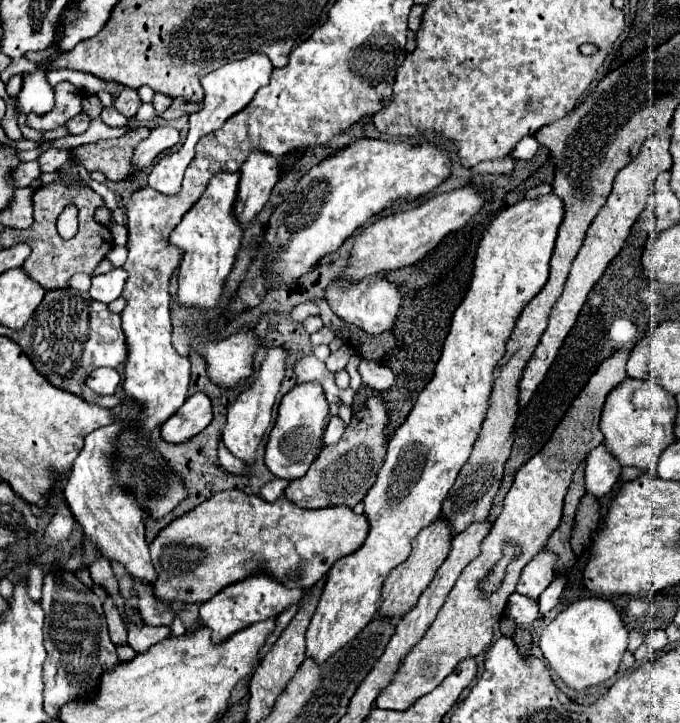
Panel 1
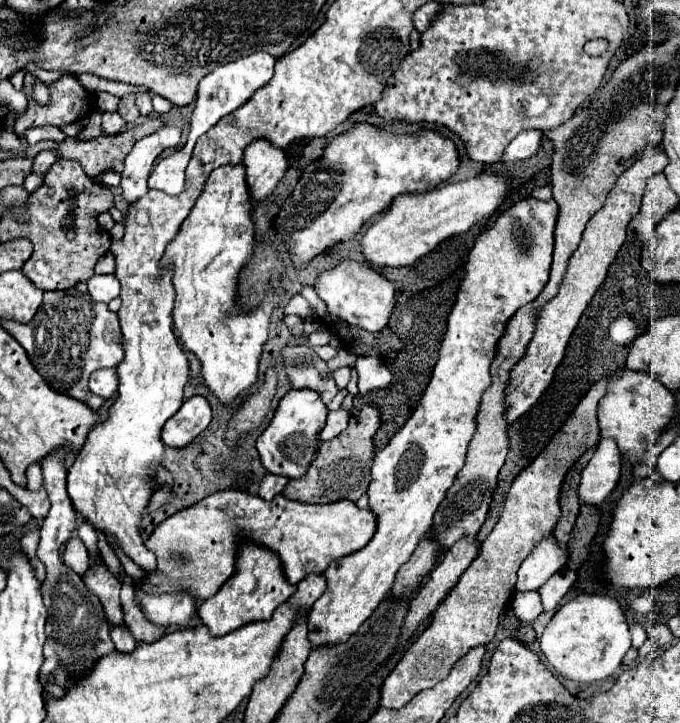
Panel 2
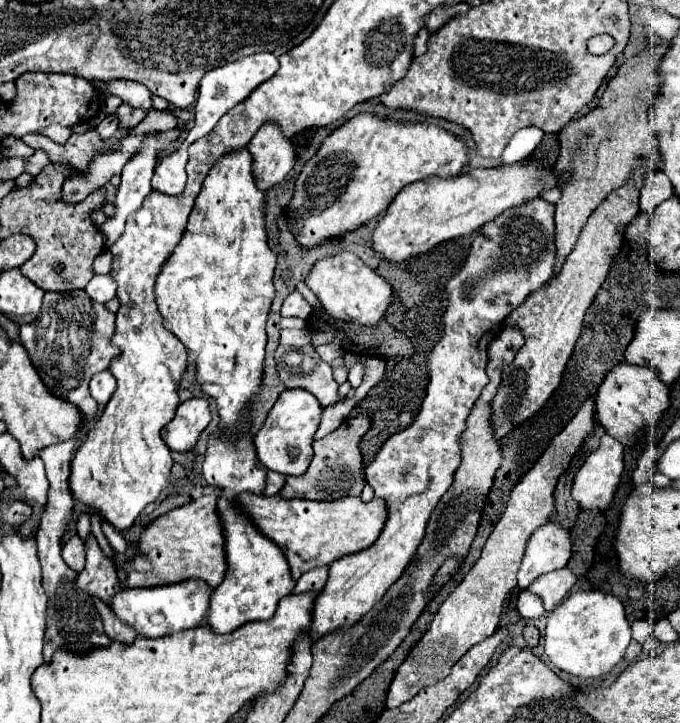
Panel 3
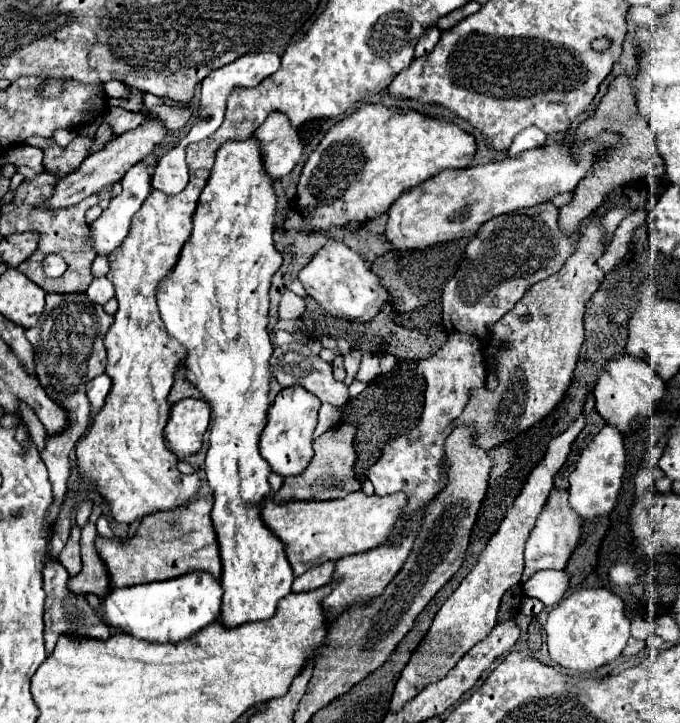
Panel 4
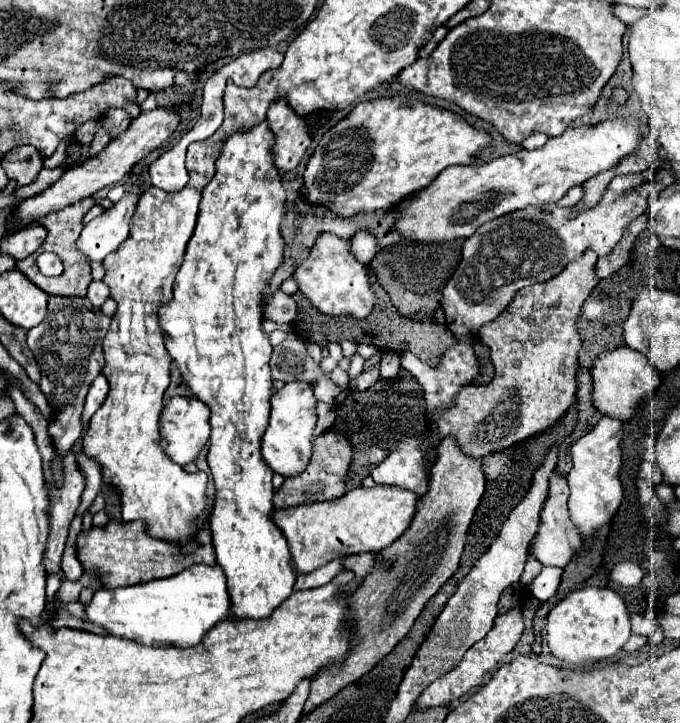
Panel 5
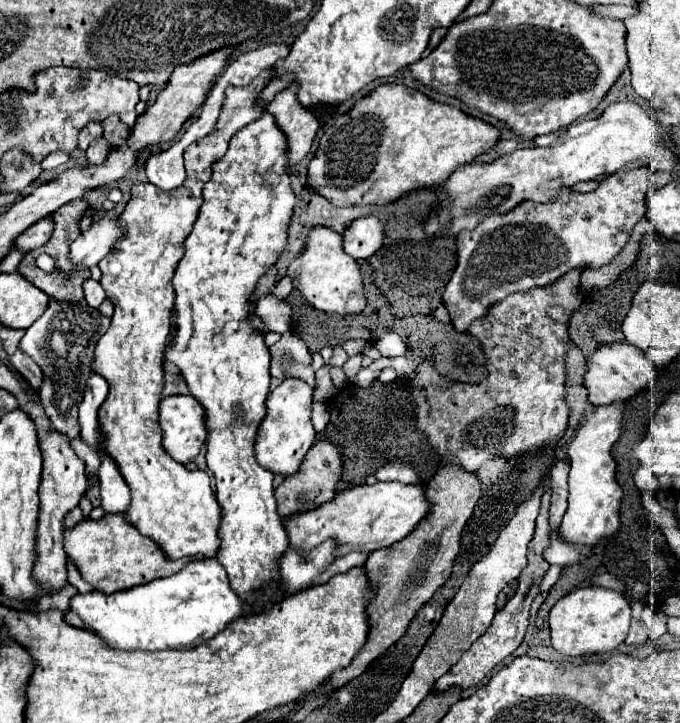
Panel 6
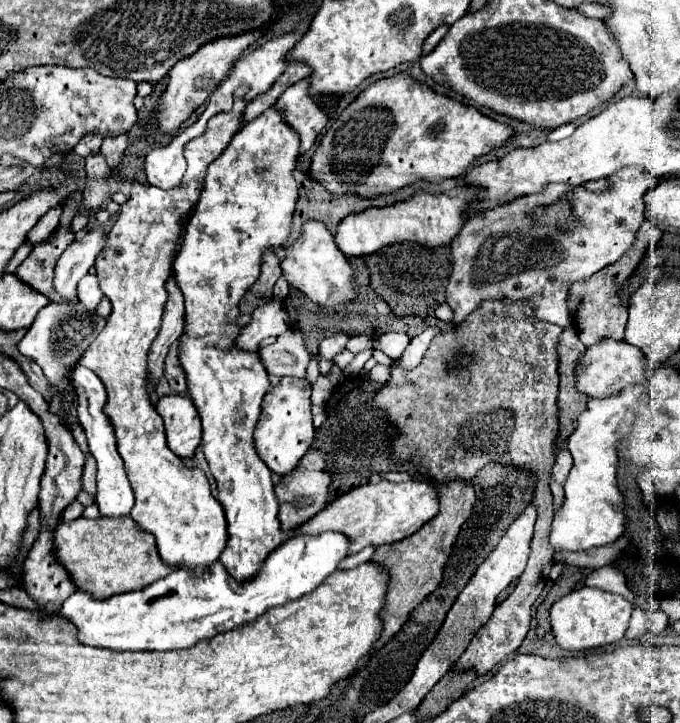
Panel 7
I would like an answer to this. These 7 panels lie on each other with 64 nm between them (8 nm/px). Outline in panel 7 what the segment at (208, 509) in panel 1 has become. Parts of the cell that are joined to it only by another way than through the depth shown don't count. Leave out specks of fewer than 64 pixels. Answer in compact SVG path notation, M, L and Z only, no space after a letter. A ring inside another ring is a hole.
M410 480L404 484L394 482L378 482L358 486L344 496L338 496L330 504L326 504L316 516L300 524L292 536L320 536L320 532L342 532L348 540L360 538L360 550L366 546L384 546L412 536L418 528L422 528L432 516L438 512L436 488L428 482ZM130 516L96 520L78 518L70 524L60 522L54 532L54 548L76 588L92 594L94 598L110 598L114 594L146 588L176 570L160 560L154 536L140 532Z

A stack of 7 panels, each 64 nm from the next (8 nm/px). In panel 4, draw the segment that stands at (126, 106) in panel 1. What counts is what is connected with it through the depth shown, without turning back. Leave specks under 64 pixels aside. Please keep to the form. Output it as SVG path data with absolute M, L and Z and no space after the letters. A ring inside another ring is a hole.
M110 108L104 114L104 120L112 124L112 128L114 128L116 134L122 134L122 132L128 132L132 128L138 128L140 122L144 120L144 112L142 110L130 112L126 108Z

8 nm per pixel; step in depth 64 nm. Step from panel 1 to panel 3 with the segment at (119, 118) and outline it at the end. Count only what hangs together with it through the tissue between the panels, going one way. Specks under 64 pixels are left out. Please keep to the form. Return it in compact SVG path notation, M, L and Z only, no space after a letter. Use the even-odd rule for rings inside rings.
M108 114L98 126L96 126L96 132L108 140L108 138L114 138L118 134L118 120L116 120L116 114Z

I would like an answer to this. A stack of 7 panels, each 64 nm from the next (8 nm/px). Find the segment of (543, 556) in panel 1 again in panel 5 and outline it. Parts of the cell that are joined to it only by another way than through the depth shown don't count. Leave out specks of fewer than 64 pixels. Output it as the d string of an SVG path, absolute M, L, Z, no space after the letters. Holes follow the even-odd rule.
M552 474L550 476L550 494L548 494L548 500L546 500L542 512L540 512L540 526L536 530L536 538L532 538L530 548L528 548L528 552L532 556L536 556L536 560L542 566L564 568L572 560L572 556L582 550L582 538L580 538L580 532L576 532L576 526L572 524L572 520L568 516L566 500L568 500L566 478Z

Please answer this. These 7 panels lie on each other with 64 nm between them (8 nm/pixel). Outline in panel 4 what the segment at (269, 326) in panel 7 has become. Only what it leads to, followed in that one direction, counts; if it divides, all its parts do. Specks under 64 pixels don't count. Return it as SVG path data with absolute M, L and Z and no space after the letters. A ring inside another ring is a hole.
M286 290L282 294L282 300L280 300L280 310L278 310L280 320L284 320L284 318L300 318L304 312L306 312L306 302L300 296L296 296L294 292Z

